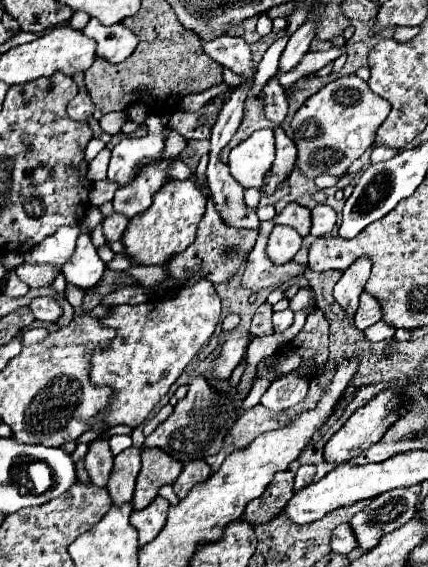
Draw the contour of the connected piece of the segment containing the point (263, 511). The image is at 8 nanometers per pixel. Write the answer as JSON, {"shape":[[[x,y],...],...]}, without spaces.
{"shape":[[[292,470],[278,472],[264,490],[264,494],[246,506],[244,520],[248,520],[250,524],[258,524],[276,518],[282,512],[282,508],[288,504],[288,500],[294,496],[292,484],[294,484]]]}

